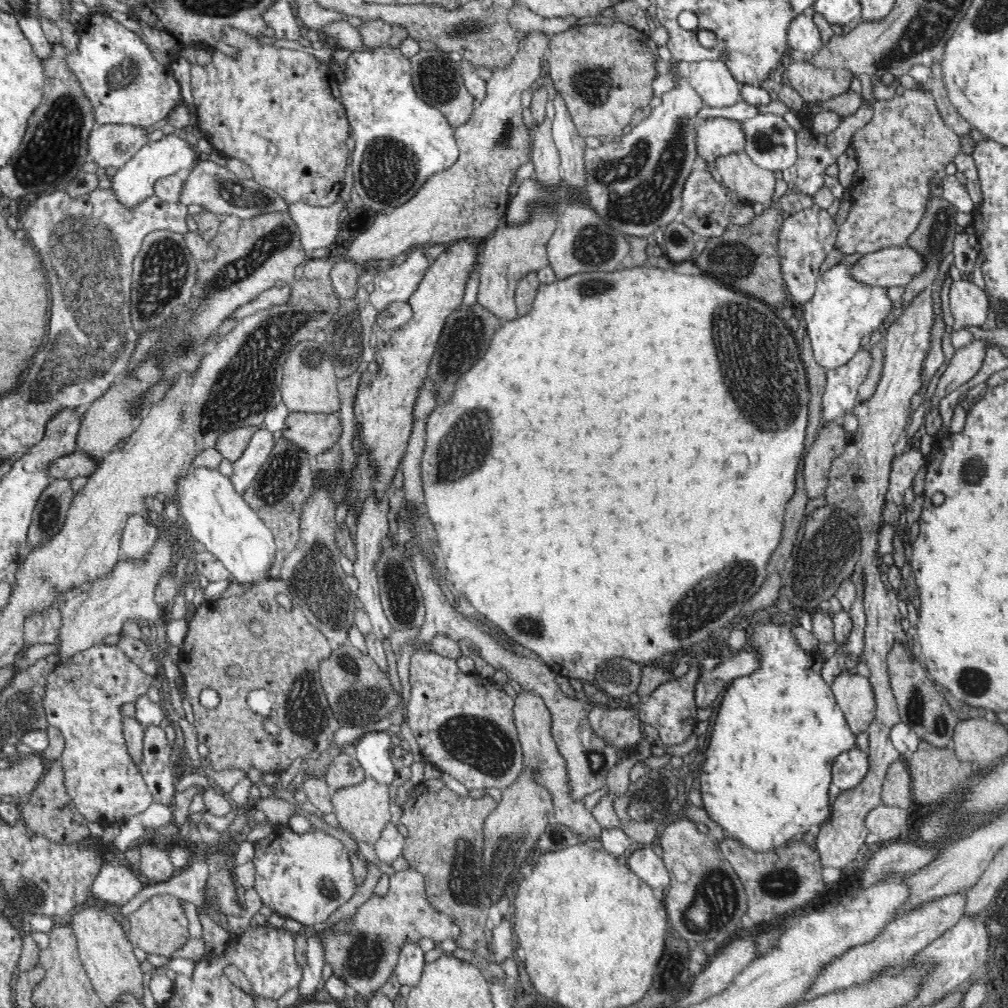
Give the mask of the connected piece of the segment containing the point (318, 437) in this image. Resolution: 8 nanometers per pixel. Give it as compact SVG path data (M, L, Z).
M292 412L285 419L281 436L308 451L314 458L317 454L334 448L342 432L342 423L335 414Z

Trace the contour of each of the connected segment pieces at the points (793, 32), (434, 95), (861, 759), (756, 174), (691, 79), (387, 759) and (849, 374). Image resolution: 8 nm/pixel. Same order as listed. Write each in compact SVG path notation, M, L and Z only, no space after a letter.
M804 13L795 15L787 30L787 42L796 54L815 54L822 46L820 29Z
M440 49L424 51L410 57L411 75L418 96L434 108L437 108L451 124L453 128L463 125L472 114L473 97L466 90L461 77L460 62L452 60L450 53Z
M858 747L839 754L831 768L831 782L842 791L855 787L867 773L867 754Z
M743 150L718 156L715 160L715 168L718 169L718 172L722 176L722 183L742 199L750 203L760 202L763 205L771 203L776 180L773 171L754 164Z
M701 60L685 65L688 82L706 105L714 108L732 106L741 100L740 84L724 62Z
M384 728L365 733L355 743L355 749L366 776L388 786L395 783L400 761L392 752L392 742Z
M863 346L846 366L825 372L822 423L839 421L842 415L853 411L858 387L864 382L872 364L870 347Z

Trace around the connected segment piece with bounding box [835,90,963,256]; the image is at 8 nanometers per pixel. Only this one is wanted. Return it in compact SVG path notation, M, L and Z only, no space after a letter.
M906 90L903 95L896 95L888 102L876 101L874 106L874 116L870 119L870 122L867 122L862 128L858 128L857 132L853 135L851 144L854 145L854 157L856 157L858 168L855 172L855 180L850 188L852 199L847 219L843 224L838 226L835 243L836 247L847 256L850 254L856 254L856 252L866 254L888 247L906 245L909 241L909 236L917 229L918 223L921 221L921 218L925 213L926 203L930 198L930 187L928 185L929 180L933 178L937 172L940 172L940 170L945 171L945 166L953 163L954 156L957 153L963 152L961 150L959 138L953 130L942 121L942 116L936 108L936 103L934 103L934 97L932 97L930 93L918 90Z

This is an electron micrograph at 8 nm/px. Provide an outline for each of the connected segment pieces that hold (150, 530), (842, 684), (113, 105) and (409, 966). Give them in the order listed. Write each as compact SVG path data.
M141 511L132 513L121 534L121 554L124 559L134 563L145 561L149 548L157 537L154 523L149 523Z
M844 671L832 681L831 689L852 732L858 735L867 731L876 712L870 679L855 671Z
M98 13L83 17L77 29L78 49L69 51L65 62L80 81L96 123L148 128L156 123L161 125L174 108L184 105L190 113L191 129L195 131L197 115L193 103L183 98L179 82L170 67L158 62L138 35L110 15Z
M406 941L401 947L398 955L398 966L396 966L396 974L402 990L410 990L415 987L419 981L425 966L425 956L418 943L410 943Z

